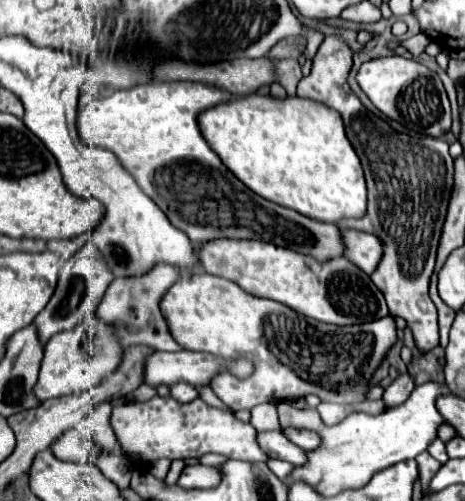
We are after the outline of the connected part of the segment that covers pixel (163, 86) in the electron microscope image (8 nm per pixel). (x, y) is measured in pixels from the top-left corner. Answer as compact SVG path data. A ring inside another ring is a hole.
M153 81L153 83L145 83L145 85L135 85L131 87L129 91L115 91L107 97L101 97L101 99L93 99L83 111L79 111L79 133L83 137L85 143L89 145L99 145L99 147L105 147L109 151L113 151L117 155L117 159L121 161L121 165L135 177L135 181L139 183L139 187L143 189L145 195L149 195L155 203L159 203L161 211L165 211L167 219L181 231L187 233L187 237L193 241L193 243L203 243L203 241L209 241L209 239L219 239L219 237L235 237L235 239L259 239L259 241L267 241L267 243L275 243L279 247L287 247L287 249L293 249L293 251L299 251L303 255L311 255L313 259L319 259L319 263L327 261L327 259L337 259L337 257L343 257L345 255L345 245L343 245L343 235L341 235L341 229L333 223L321 223L321 221L315 221L315 219L309 219L293 209L287 209L287 207L281 207L281 205L275 205L263 197L259 197L257 193L253 193L251 189L247 189L247 185L243 185L219 159L219 155L209 147L209 143L205 141L205 137L201 135L201 129L199 129L199 123L197 123L197 117L199 113L203 113L205 109L211 109L219 103L225 103L225 101L231 101L233 95L227 93L227 91L221 91L217 87L211 87L207 83L199 83L199 81Z

